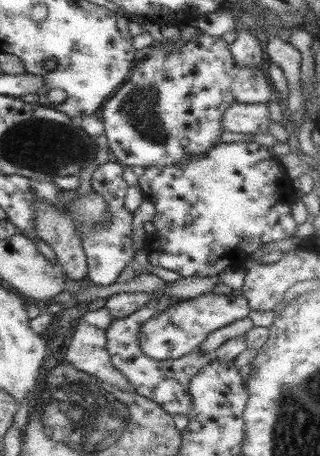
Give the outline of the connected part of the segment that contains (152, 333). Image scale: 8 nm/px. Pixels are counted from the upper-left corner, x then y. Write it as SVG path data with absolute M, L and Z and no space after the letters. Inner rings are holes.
M206 293L195 299L181 300L177 305L162 310L141 325L138 345L147 358L160 362L176 362L183 355L197 351L211 331L245 318L249 310L242 295Z

